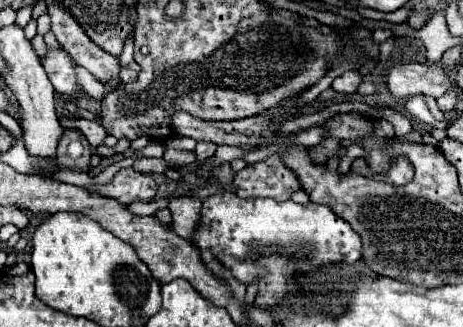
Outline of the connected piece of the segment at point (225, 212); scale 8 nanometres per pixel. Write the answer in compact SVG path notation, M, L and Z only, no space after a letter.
M226 191L226 193L208 197L202 203L202 207L204 207L202 223L198 227L196 245L208 251L214 251L214 255L218 255L218 259L222 259L222 263L226 263L226 267L234 271L234 277L240 283L248 285L256 279L260 287L258 305L262 307L274 307L278 297L284 297L288 295L288 291L292 291L292 287L288 287L292 273L314 271L318 265L324 265L324 263L338 263L338 261L356 263L362 259L360 235L350 227L348 221L338 217L326 205L316 205L316 203L300 205L300 203L294 203L292 199L284 203L278 203L274 199L240 199L238 195Z

